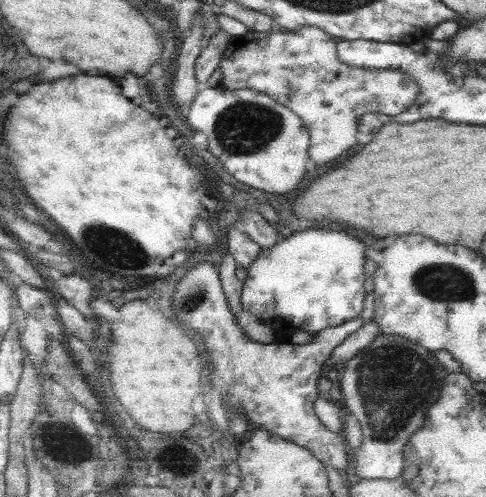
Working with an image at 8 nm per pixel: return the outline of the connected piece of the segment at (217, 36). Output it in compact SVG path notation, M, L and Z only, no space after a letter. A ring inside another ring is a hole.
M221 29L211 35L211 39L206 41L206 45L201 48L199 55L194 62L194 77L200 87L205 84L211 73L218 68L219 61L226 48L230 36L225 34Z

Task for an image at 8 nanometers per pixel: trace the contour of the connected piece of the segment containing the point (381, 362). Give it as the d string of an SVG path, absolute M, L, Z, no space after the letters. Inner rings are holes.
M379 335L345 362L339 386L343 394L344 412L351 414L361 425L361 444L350 451L351 477L357 479L394 479L404 468L403 446L425 420L429 406L439 399L446 372L434 354L401 336Z

